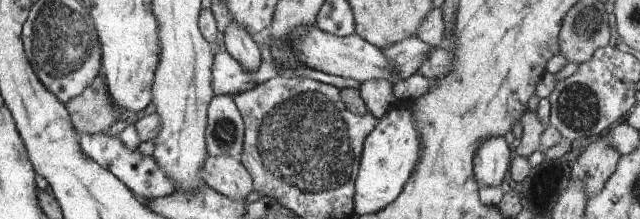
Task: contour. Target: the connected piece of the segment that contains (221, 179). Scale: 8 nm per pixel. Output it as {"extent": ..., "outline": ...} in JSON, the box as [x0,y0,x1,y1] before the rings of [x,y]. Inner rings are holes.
{"extent":[200,156,254,203],"outline":[[[210,156],[210,160],[204,162],[200,176],[207,186],[236,202],[247,203],[247,196],[254,192],[253,176],[240,158]]]}

